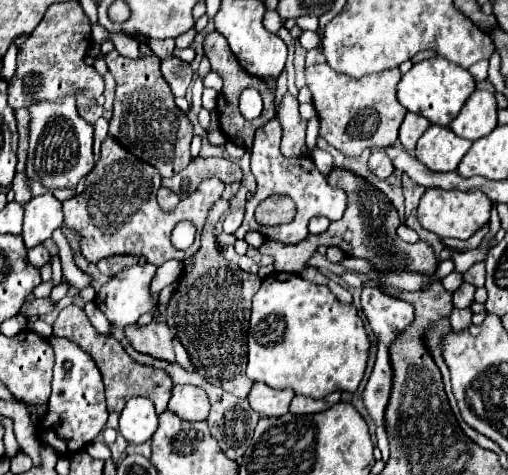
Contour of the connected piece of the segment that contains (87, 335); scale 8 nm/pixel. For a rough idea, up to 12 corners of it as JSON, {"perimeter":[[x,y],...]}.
{"perimeter":[[70,304],[54,336],[78,344],[104,376],[108,410],[146,396],[166,410],[172,378],[134,362],[114,336],[96,332]]}

